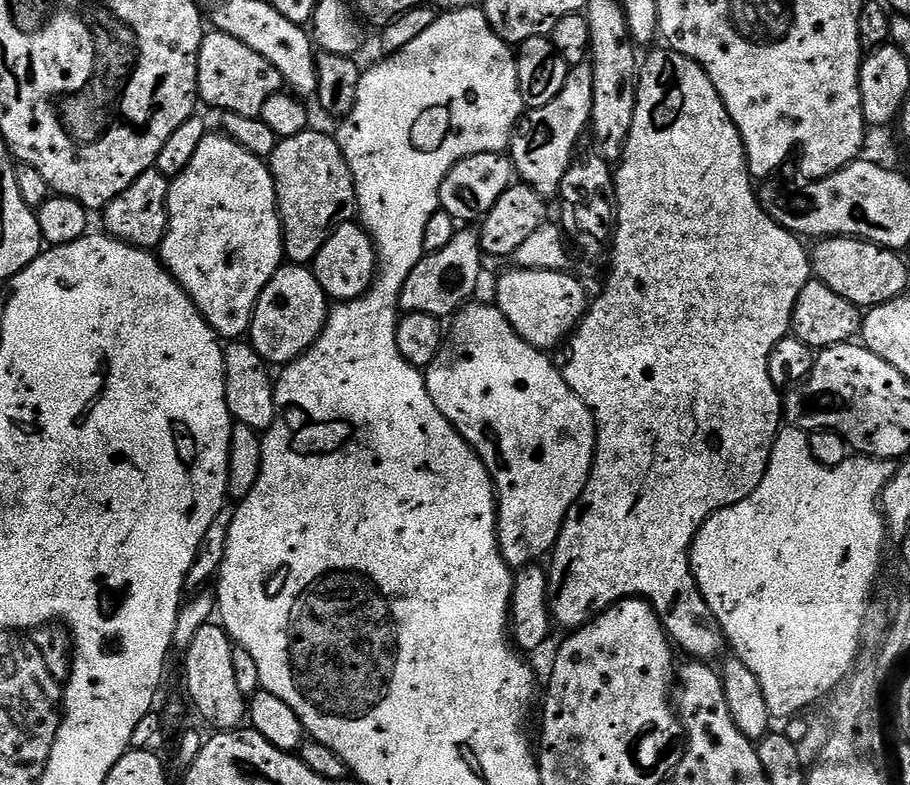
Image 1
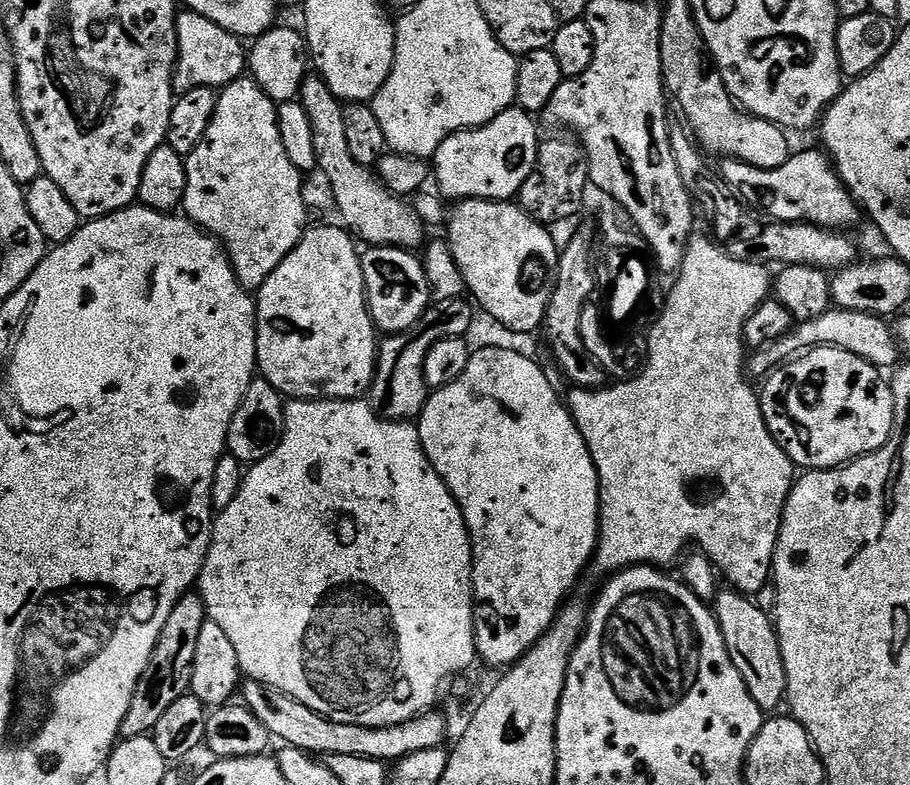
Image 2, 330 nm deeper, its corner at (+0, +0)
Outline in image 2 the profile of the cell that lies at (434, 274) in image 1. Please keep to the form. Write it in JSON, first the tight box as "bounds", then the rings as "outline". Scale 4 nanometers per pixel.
{"bounds":[370,299,472,422],"outline":[[[471,299],[436,300],[422,314],[422,318],[409,330],[399,334],[388,334],[383,337],[376,357],[376,377],[372,379],[370,403],[384,420],[403,420],[412,422],[419,417],[426,406],[430,389],[424,377],[426,354],[430,346],[447,336],[467,337],[472,328]]]}

